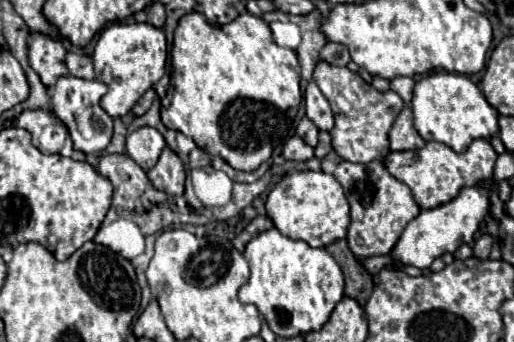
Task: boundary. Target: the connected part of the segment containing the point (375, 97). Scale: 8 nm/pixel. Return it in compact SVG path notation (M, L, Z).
M318 62L316 70L314 70L314 80L318 84L318 88L322 90L322 94L326 96L326 100L332 104L332 110L338 110L336 98L342 96L350 106L348 112L338 110L334 116L336 124L332 128L332 146L336 150L336 154L348 162L372 162L372 160L382 160L390 148L388 148L388 130L392 126L392 122L396 120L396 116L400 114L400 110L404 108L404 100L388 90L388 92L378 92L368 88L366 84L362 84L362 80L358 78L358 74L350 72L348 68L340 68L340 66L332 66L328 62Z

